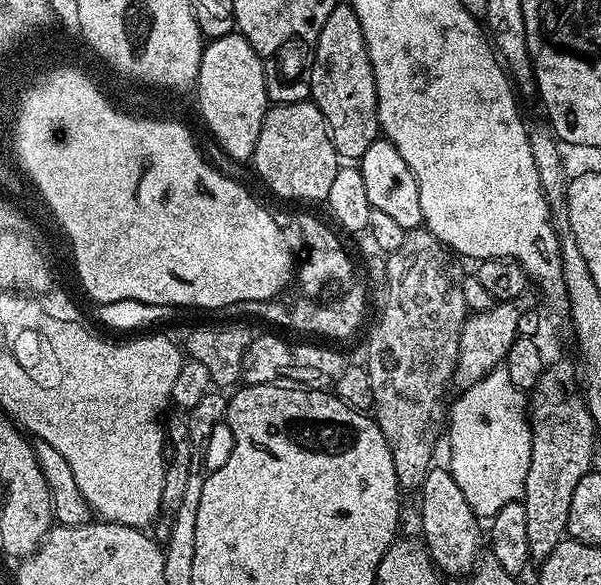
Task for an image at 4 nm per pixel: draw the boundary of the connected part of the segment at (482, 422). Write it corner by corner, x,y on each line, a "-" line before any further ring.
504,369
490,371
461,393
454,405
454,448
448,470
474,514
492,517
504,505
519,502
526,493
526,474
532,457
528,399
512,385

